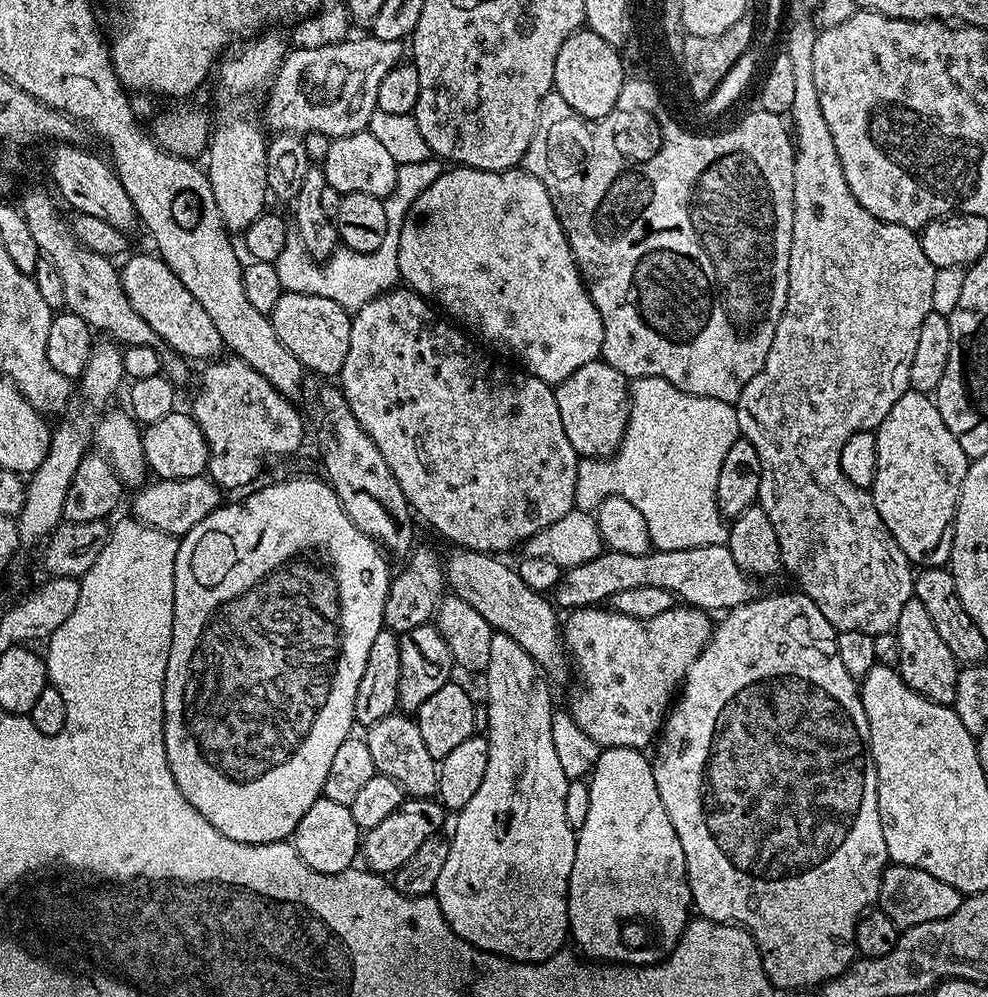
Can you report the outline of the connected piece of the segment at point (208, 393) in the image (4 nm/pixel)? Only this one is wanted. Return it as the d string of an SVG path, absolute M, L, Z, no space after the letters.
M216 358L205 363L200 372L200 393L192 400L190 415L196 419L208 447L207 475L221 490L247 489L252 479L264 468L271 456L288 456L300 448L304 440L304 420L289 397L270 386L254 366L235 358Z

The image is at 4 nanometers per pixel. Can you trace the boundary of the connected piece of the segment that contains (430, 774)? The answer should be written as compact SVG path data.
M393 714L378 722L367 725L366 739L370 754L374 757L377 773L386 778L394 778L398 786L409 797L432 798L437 795L436 783L440 777L438 762L426 750L422 742L422 730L418 730L415 719L408 714Z

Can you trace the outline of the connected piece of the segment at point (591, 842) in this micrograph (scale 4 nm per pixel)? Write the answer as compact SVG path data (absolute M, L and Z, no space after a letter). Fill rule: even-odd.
M605 748L601 751L598 762L593 766L588 780L590 810L586 814L586 822L582 822L578 830L574 850L574 870L570 870L570 882L568 883L568 931L571 943L576 943L575 947L585 957L596 962L637 966L659 964L671 954L674 946L680 941L680 936L688 925L690 913L694 908L692 891L688 885L686 854L682 854L682 842L674 830L674 822L670 822L670 814L666 814L666 806L662 806L662 794L658 794L658 782L654 782L653 761L649 757L647 760L644 755L645 753L638 748Z

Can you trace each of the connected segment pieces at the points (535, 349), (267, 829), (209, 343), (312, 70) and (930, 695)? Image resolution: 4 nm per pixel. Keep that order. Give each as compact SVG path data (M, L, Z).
M452 166L445 170L429 188L418 194L416 201L404 213L404 225L400 228L398 242L398 270L401 281L411 291L423 296L433 305L439 306L453 321L459 322L465 329L473 328L482 339L489 340L494 347L505 348L514 359L520 360L519 367L523 371L542 378L542 382L558 385L566 378L570 378L570 374L574 374L578 366L586 366L586 362L600 356L604 333L602 318L590 298L588 289L584 286L580 271L576 269L576 259L572 256L566 234L556 217L556 211L550 202L550 194L546 194L546 186L542 186L538 178L534 178L526 171L483 172L477 168L463 166Z
M300 476L297 480L284 480L281 484L268 484L265 488L258 489L257 492L249 491L247 493L249 496L245 498L244 504L221 503L220 507L213 510L205 520L198 522L198 526L194 526L194 530L179 537L178 554L174 558L174 626L172 627L170 658L166 662L166 682L164 683L166 762L170 766L170 774L178 786L178 790L182 790L182 798L186 798L186 802L190 802L190 806L194 806L194 810L198 810L198 814L202 814L202 818L206 818L206 822L210 822L210 826L214 826L214 830L226 834L226 838L234 838L234 842L274 844L287 841L295 833L302 814L306 814L306 810L310 810L310 806L314 806L314 802L321 799L326 773L330 771L330 761L334 759L338 746L342 746L342 742L353 735L352 728L354 729L356 718L354 702L358 694L358 682L366 670L366 662L370 658L370 646L374 646L374 638L378 638L378 634L384 628L384 607L388 597L388 588L392 584L394 575L393 569L388 569L389 557L385 555L373 537L364 536L363 532L358 530L357 526L344 513L331 484L321 480L311 480L308 476Z
M129 255L120 268L120 281L126 290L126 298L130 298L130 306L134 306L134 310L138 310L138 314L146 318L157 339L162 342L165 340L167 347L176 355L192 362L208 362L219 357L225 347L210 314L206 314L206 309L199 304L198 298L194 298L194 294L190 294L190 290L186 290L186 286L178 282L174 270L170 270L170 266L166 266L159 255L151 255Z
M371 34L361 36L364 36L361 40L349 38L339 40L336 44L320 42L317 43L317 48L293 47L289 51L276 69L276 76L262 100L262 120L269 133L317 132L320 136L335 138L358 134L367 129L371 116L377 110L382 78L386 78L386 74L390 74L390 70L394 70L394 66L398 66L405 59L406 44L402 40L383 40Z
M914 598L902 606L902 615L894 629L900 647L900 677L918 694L922 694L930 702L938 702L951 706L956 697L956 673L958 665L954 654L942 642L938 630L934 630L934 622L930 622L930 614L926 614L926 606Z

